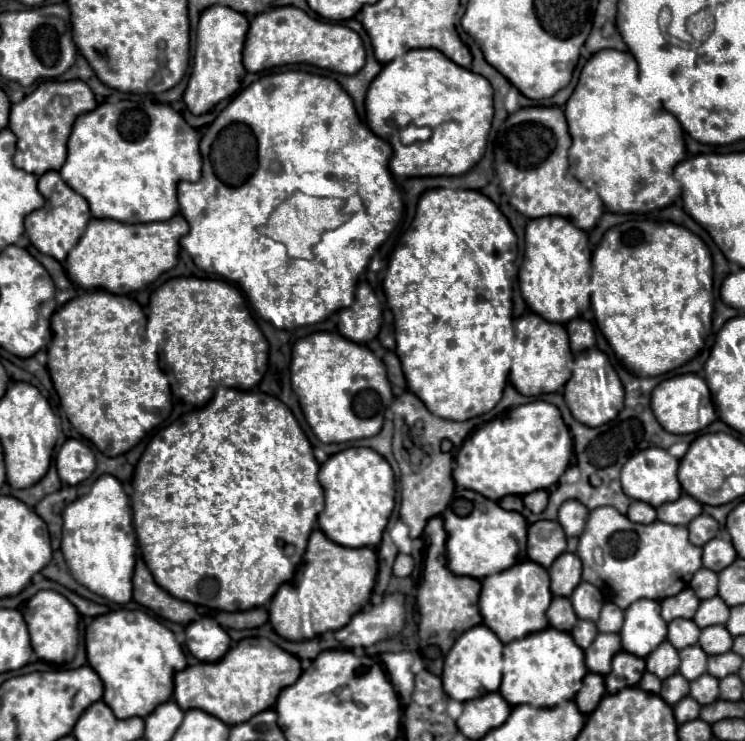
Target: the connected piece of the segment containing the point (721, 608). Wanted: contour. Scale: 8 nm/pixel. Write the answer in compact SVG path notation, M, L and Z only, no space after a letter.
M711 597L707 601L701 601L693 621L703 629L703 627L709 627L709 625L725 623L727 613L729 613L729 607L725 605L725 601L721 597Z

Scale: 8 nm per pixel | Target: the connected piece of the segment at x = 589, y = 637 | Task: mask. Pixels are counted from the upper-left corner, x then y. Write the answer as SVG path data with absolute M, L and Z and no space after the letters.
M579 619L575 629L571 631L571 637L575 639L575 643L581 647L581 649L587 649L587 645L591 645L591 641L595 639L597 635L597 627L593 621L587 621L587 619Z

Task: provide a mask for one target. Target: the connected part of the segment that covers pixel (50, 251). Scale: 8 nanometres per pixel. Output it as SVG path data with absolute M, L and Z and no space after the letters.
M47 171L39 177L39 191L45 197L45 205L25 217L25 233L31 239L31 243L45 255L55 257L57 261L63 261L67 253L75 247L79 237L85 231L87 221L91 219L91 211L87 205L87 199L75 193L59 175L59 171Z

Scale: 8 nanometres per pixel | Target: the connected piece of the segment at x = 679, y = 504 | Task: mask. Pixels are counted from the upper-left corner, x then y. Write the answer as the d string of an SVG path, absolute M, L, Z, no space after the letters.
M683 493L677 501L663 503L657 507L657 519L671 525L687 525L693 517L701 515L701 503L695 501L691 495Z

